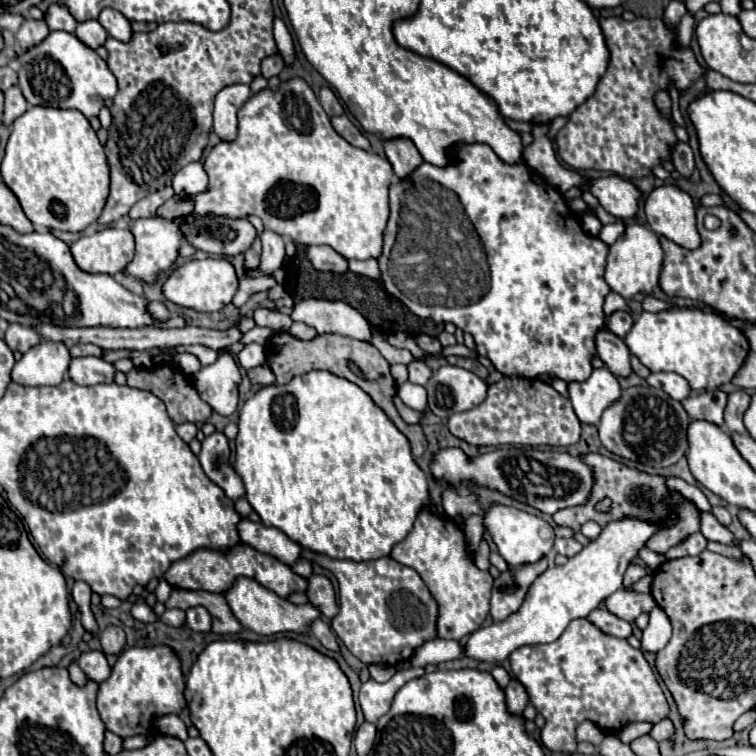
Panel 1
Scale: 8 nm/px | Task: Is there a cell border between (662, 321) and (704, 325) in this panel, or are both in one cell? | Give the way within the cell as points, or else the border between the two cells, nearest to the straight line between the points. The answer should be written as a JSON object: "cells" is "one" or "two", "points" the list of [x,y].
{"cells":"one","points":[[682,320]]}

